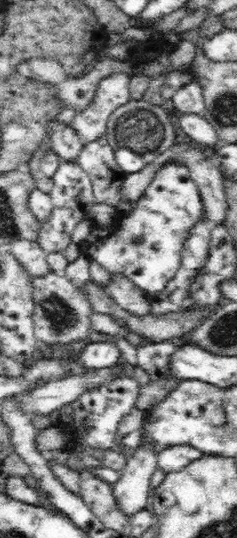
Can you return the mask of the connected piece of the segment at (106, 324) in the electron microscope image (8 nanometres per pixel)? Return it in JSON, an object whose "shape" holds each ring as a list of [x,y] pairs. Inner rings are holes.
{"shape":[[[93,311],[89,315],[89,330],[93,336],[117,336],[125,339],[135,349],[153,344],[153,341],[128,327],[126,321],[116,317],[114,313],[99,313]]]}

